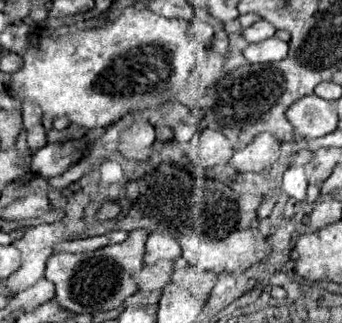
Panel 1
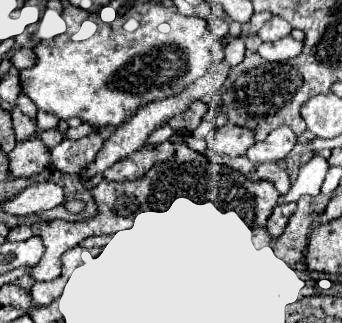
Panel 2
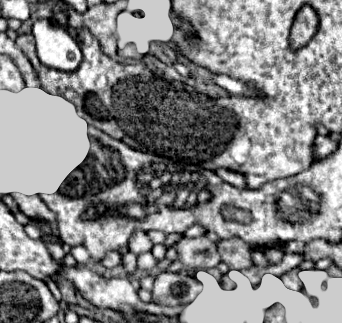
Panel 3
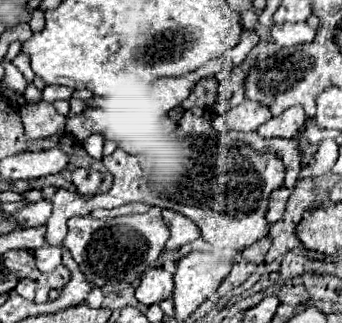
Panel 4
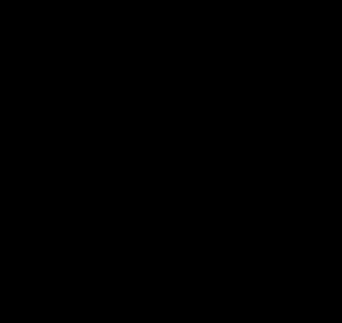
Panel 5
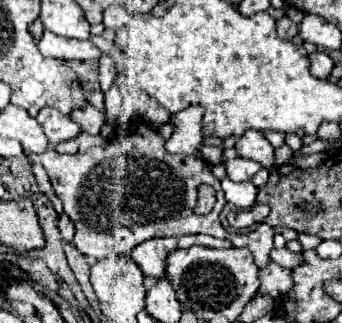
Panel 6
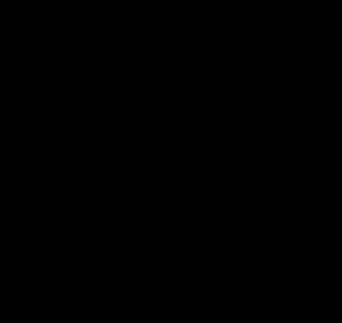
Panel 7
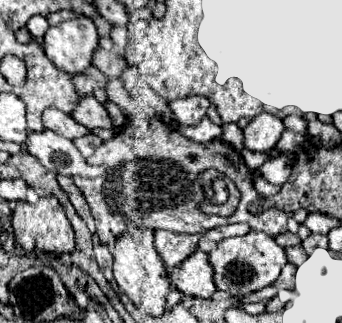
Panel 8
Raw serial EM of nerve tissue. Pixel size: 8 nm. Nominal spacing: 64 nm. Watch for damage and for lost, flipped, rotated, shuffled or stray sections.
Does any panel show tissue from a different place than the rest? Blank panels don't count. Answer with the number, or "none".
3

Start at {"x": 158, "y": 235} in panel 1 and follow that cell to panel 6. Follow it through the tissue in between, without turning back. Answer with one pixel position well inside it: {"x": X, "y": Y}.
{"x": 149, "y": 257}

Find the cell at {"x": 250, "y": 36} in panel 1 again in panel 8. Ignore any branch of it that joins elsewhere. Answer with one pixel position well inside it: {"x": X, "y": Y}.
{"x": 69, "y": 41}

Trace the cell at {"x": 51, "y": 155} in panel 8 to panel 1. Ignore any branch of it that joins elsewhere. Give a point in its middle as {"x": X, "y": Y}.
{"x": 315, "y": 117}

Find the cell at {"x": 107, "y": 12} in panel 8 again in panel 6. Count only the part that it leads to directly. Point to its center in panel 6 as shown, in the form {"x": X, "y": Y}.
{"x": 116, "y": 17}

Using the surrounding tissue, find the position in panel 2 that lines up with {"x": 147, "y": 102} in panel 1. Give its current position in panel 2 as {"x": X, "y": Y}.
{"x": 163, "y": 99}

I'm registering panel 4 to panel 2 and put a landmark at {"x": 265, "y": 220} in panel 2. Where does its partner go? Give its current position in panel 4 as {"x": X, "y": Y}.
{"x": 270, "y": 203}

